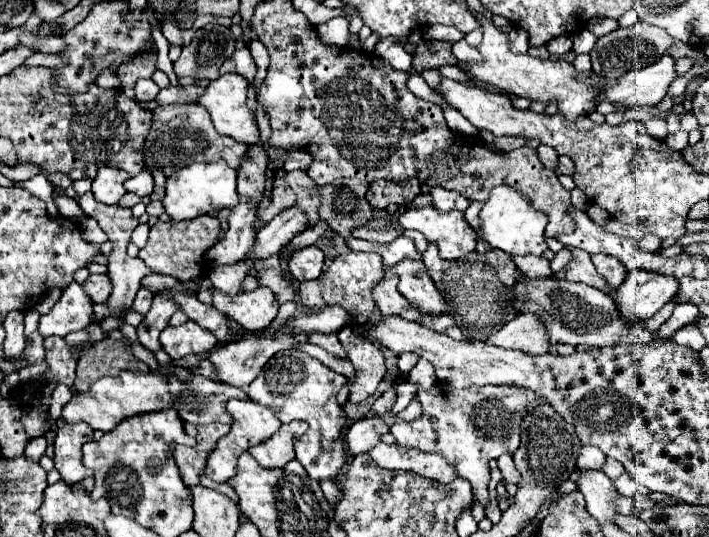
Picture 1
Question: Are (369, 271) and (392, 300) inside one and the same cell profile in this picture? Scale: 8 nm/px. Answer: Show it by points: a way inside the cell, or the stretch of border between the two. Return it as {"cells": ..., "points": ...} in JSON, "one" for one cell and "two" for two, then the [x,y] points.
{"cells":"two","points":[[376,308],[375,300],[372,296],[372,290],[373,287],[382,279],[382,276],[386,272]]}

